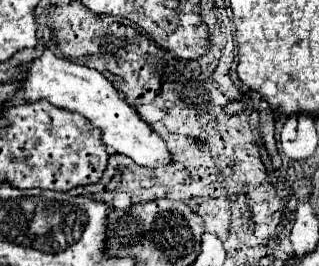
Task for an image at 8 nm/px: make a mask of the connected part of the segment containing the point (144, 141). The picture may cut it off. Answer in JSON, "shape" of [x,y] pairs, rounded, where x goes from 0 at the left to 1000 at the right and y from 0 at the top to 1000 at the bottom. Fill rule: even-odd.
{"shape":[[[138,184],[132,214],[94,237],[88,282],[69,297],[63,320],[75,335],[75,365],[88,387],[144,372],[188,410],[232,417],[270,440],[301,485],[313,485],[320,538],[351,575],[382,575],[408,590],[420,613],[451,628],[508,628],[533,613],[533,575],[520,560],[520,538],[495,515],[495,500],[470,485],[458,455],[445,455],[426,432],[426,410],[414,395],[401,395],[370,365],[357,320],[301,259],[176,214],[157,184]]]}

